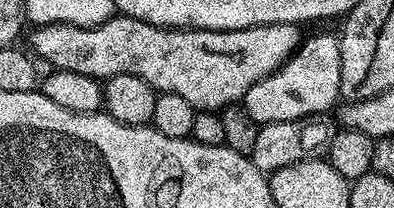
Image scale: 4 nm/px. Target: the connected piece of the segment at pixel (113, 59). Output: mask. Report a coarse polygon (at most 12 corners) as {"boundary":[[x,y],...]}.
{"boundary":[[48,22],[26,35],[48,67],[141,76],[222,111],[278,70],[294,22],[244,30]]}

